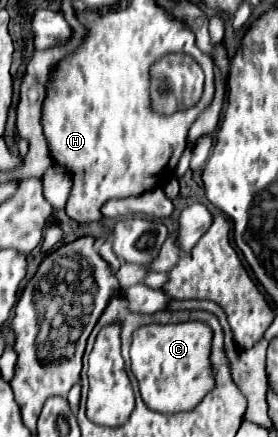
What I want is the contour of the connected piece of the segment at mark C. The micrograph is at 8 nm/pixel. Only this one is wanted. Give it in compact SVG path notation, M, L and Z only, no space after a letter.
M201 322L151 324L139 328L132 337L131 370L146 406L163 414L195 408L199 400L213 388L209 352L211 330Z

